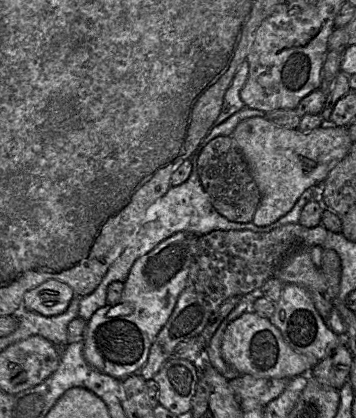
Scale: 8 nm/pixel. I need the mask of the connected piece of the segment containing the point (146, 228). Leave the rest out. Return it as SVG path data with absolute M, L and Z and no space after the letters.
M244 107L240 111L234 113L223 123L213 127L207 136L201 141L196 150L190 157L192 163L192 169L188 179L178 185L171 186L170 189L151 204L140 221L138 228L132 229L127 232L127 240L122 240L122 245L115 245L116 248L112 248L107 252L109 259L109 269L98 285L98 287L90 295L80 298L79 303L79 314L77 318L81 318L84 321L90 320L92 315L103 306L107 305L107 289L108 286L113 282L125 282L127 279L130 269L134 262L141 256L147 254L159 243L169 238L178 232L190 232L197 236L208 234L215 230L251 230L253 232L269 232L277 227L289 224L298 223L301 211L305 204L310 201L312 195L311 192L315 190L316 185L307 188L302 195L299 197L293 208L284 216L279 218L277 221L267 226L257 226L252 222L248 223L237 223L232 222L220 215L211 205L210 200L206 192L204 191L198 171L197 171L197 159L203 150L203 148L215 137L218 136L231 136L236 126L243 120L251 117L265 117L265 112Z

